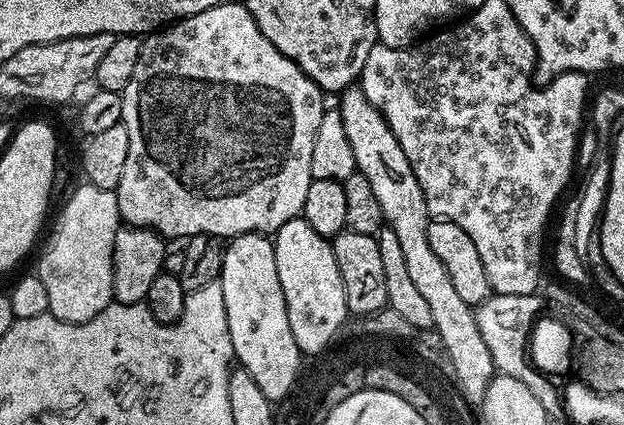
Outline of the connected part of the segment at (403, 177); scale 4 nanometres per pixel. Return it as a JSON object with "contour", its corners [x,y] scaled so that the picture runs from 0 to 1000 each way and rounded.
{"contour":[[[580,207],[551,209],[542,231],[540,254],[553,287],[553,320],[559,327],[559,346],[566,346],[569,395],[579,412],[585,412],[585,421],[591,421],[598,459],[604,459],[604,480],[611,485],[615,522],[636,551],[636,565],[643,569],[643,591],[649,600],[655,647],[662,654],[671,692],[681,694],[681,706],[688,713],[696,776],[705,784],[731,873],[728,904],[736,904],[736,915],[752,951],[772,955],[777,920],[787,889],[795,885],[796,871],[784,835],[784,816],[777,816],[777,798],[771,798],[761,727],[748,718],[745,704],[734,699],[707,609],[700,609],[694,581],[688,581],[688,525],[692,513],[681,487],[675,431],[668,431],[668,412],[662,412],[662,393],[655,393],[655,374],[649,374],[643,336],[636,336],[636,318],[630,318],[623,289],[617,289],[611,261],[598,252],[591,233],[585,233]]]}

